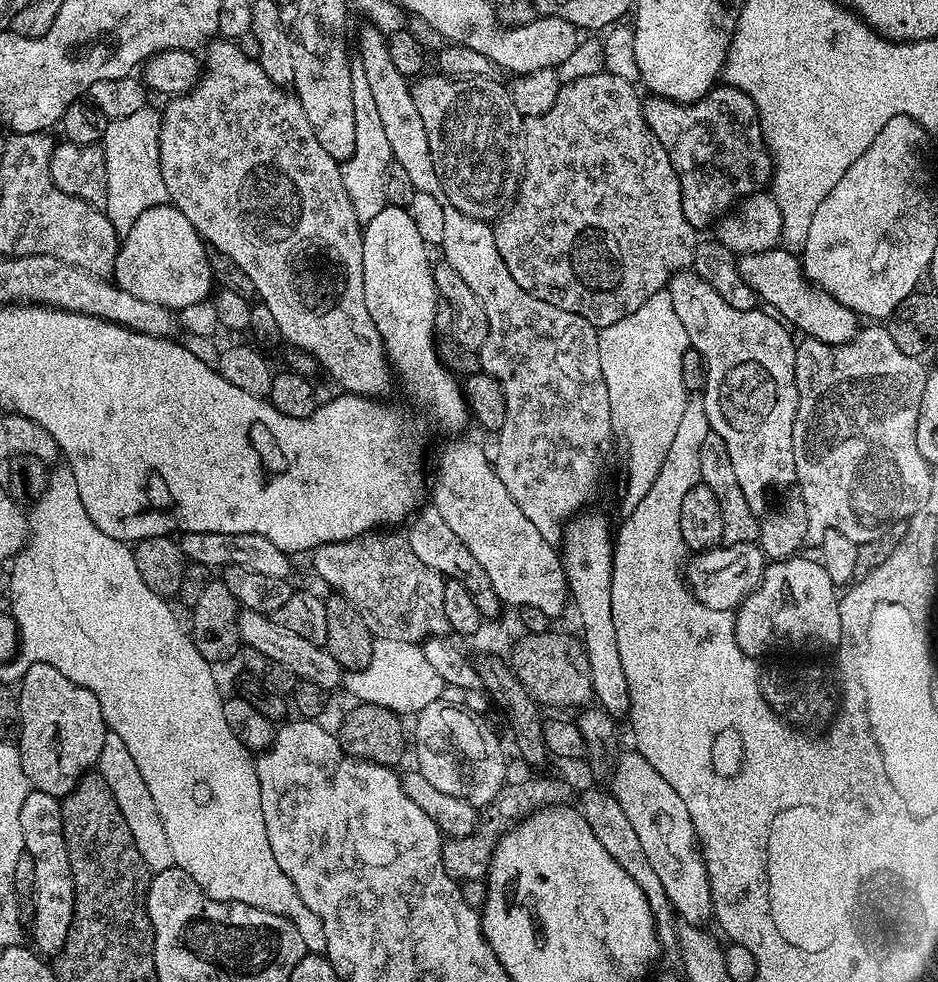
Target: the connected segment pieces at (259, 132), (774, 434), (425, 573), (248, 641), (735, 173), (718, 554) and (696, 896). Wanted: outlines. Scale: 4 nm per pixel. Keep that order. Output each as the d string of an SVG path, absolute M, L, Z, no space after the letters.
M228 38L213 39L206 48L206 51L208 51L208 60L206 56L202 64L203 75L201 75L199 84L188 92L182 93L181 96L171 97L171 99L165 103L168 105L162 108L160 124L160 158L162 179L166 182L168 200L171 201L178 210L182 210L182 214L186 214L186 218L190 218L190 226L194 226L194 230L198 230L198 234L204 237L205 241L207 241L215 251L226 254L230 258L234 258L234 262L238 262L238 266L242 266L242 270L246 270L247 276L250 277L250 282L254 282L254 286L256 287L256 296L258 297L259 303L266 305L270 310L270 314L274 314L274 319L278 321L278 330L280 331L281 337L283 337L285 341L289 340L289 342L296 347L294 349L312 356L321 369L325 368L325 370L332 375L333 382L340 387L337 389L343 390L345 393L353 396L384 398L384 395L391 390L392 384L394 388L394 373L391 364L388 362L388 355L384 353L384 343L378 334L378 326L374 326L374 318L370 318L370 310L366 310L366 294L364 293L364 283L362 282L362 238L364 237L364 233L360 220L354 214L354 206L350 202L350 194L346 194L346 186L342 186L340 164L334 158L330 158L330 154L326 154L326 150L322 150L322 146L318 146L318 138L314 138L314 126L310 126L310 122L306 118L306 110L302 108L302 102L299 98L289 91L288 88L279 88L277 84L270 82L270 78L266 76L266 70L262 70L259 59L253 58L251 55L248 57L236 44L239 43L233 42Z
M685 270L674 274L666 290L686 330L689 345L699 352L705 362L706 382L702 399L706 406L708 427L726 442L734 475L738 477L738 486L742 486L742 494L750 510L758 514L767 513L777 499L776 492L783 493L796 482L792 435L800 401L796 389L797 341L792 340L793 333L775 315L756 308L743 312L728 306L699 271Z
M377 530L367 532L364 536L313 548L310 553L312 568L332 587L333 593L345 596L351 602L375 639L394 638L398 642L414 642L419 645L429 636L444 636L449 631L446 610L442 610L444 576L417 557L403 535L391 536L392 534L388 530Z
M249 608L243 609L238 618L238 630L240 631L240 639L248 648L258 650L258 654L266 654L266 658L276 665L277 669L293 672L297 681L305 680L306 682L314 682L314 686L325 690L331 688L339 689L342 684L342 669L338 662L334 662L334 654L330 654L328 649L322 644L315 644L306 638L301 638L299 634L293 634L292 631L286 630L282 626L278 626L272 620L271 615L255 612Z
M716 86L693 104L679 104L677 100L667 100L664 96L649 95L643 105L646 122L650 130L654 130L654 138L662 142L662 150L666 150L676 171L682 190L682 214L686 214L686 222L690 222L692 228L711 229L737 202L769 187L772 156L764 141L758 110L742 90Z
M759 543L724 544L697 552L687 561L686 579L698 600L710 606L710 610L732 612L744 603L744 599L760 584L764 576L766 557Z
M648 780L648 796L620 796L616 801L634 825L638 843L662 881L666 898L670 898L677 917L685 924L707 925L707 920L711 921L714 916L710 878L704 865L704 854L700 851L700 841L696 838L694 822L690 822L692 812L686 810L682 798L678 798L678 793L671 786L652 788L652 780Z

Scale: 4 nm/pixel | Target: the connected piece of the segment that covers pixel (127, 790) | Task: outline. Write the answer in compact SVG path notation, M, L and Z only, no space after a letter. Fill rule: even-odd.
M109 732L102 746L98 770L102 778L106 778L106 786L110 786L110 794L114 794L118 810L122 810L126 826L130 826L130 834L134 834L134 846L138 846L138 854L142 854L142 862L146 862L149 873L155 874L173 867L174 853L170 850L166 830L162 827L162 817L154 806L154 797L151 796L150 789L142 779L142 774L138 774L138 766L134 766L134 758L130 758L130 750L126 750L118 734Z

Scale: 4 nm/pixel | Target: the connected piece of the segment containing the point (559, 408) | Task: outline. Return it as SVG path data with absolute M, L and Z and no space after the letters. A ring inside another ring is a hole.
M375 26L365 27L360 36L360 60L358 66L362 74L366 74L366 82L370 85L380 115L386 139L390 141L392 159L398 166L403 166L410 182L418 192L434 194L438 198L438 206L442 206L445 229L439 247L444 251L443 259L474 290L474 298L482 302L482 310L486 310L488 333L486 342L482 342L480 351L480 367L490 374L502 386L502 394L506 398L506 418L502 418L502 426L495 433L496 456L494 452L494 467L498 478L502 478L502 486L506 486L510 498L518 502L518 510L534 522L534 527L540 531L546 542L559 545L564 538L564 530L589 507L588 504L596 496L600 488L600 475L604 472L604 459L608 456L608 447L613 447L614 433L610 418L610 394L606 394L606 378L602 378L602 361L598 358L597 328L586 318L578 314L570 314L566 310L558 310L558 306L550 306L550 302L542 302L534 298L506 270L506 262L502 262L502 254L498 254L498 242L494 242L491 223L475 220L462 214L440 191L440 176L434 170L434 162L430 154L430 138L426 138L426 126L422 126L422 117L418 114L418 106L414 106L412 84L409 77L398 74L394 62L390 59L390 50L385 33Z

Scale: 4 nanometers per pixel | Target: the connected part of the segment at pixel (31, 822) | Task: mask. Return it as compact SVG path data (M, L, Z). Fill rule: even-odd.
M28 791L26 802L22 802L22 814L18 814L18 822L22 826L24 850L34 858L35 877L30 909L31 943L37 953L52 958L62 950L66 942L72 925L72 911L76 905L76 887L72 881L70 854L66 850L66 838L62 830L60 800L50 794Z

